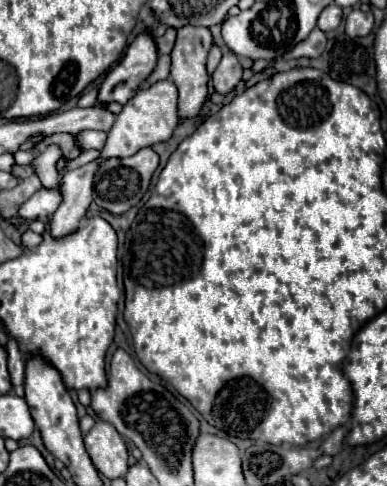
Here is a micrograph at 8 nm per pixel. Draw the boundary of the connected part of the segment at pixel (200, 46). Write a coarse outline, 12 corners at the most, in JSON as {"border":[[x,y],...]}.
{"border":[[181,27],[171,53],[179,119],[207,99],[207,27]]}

